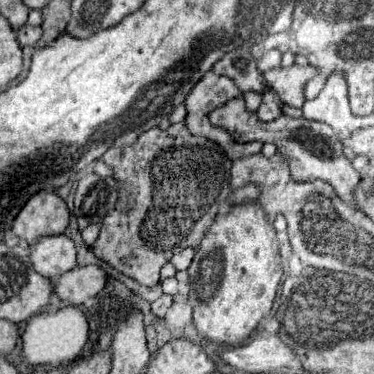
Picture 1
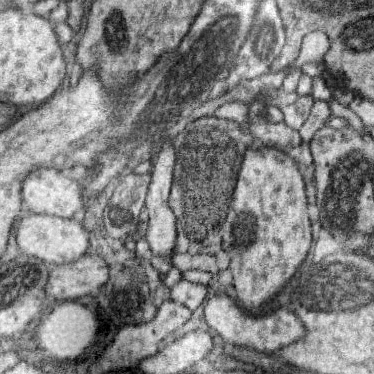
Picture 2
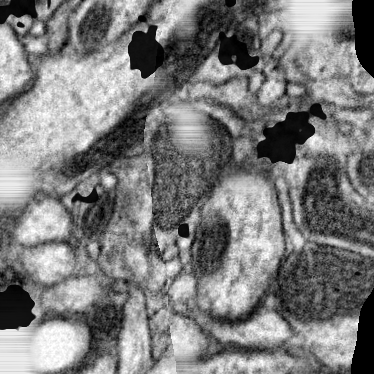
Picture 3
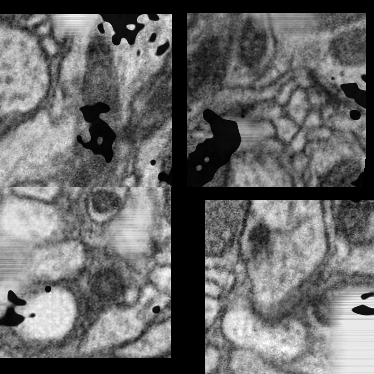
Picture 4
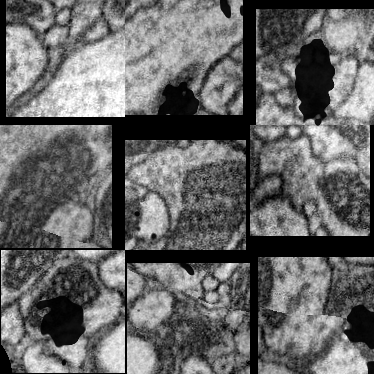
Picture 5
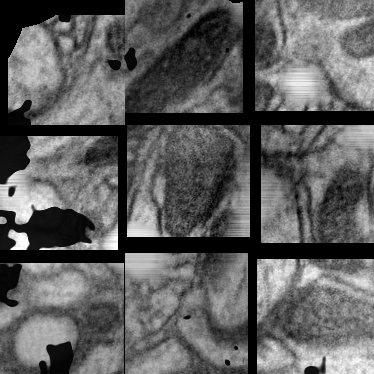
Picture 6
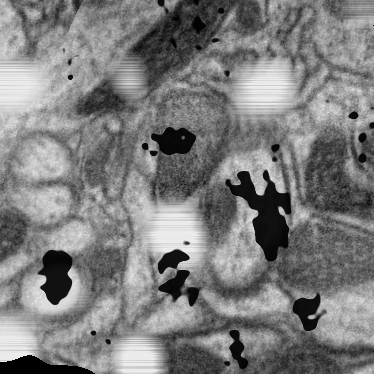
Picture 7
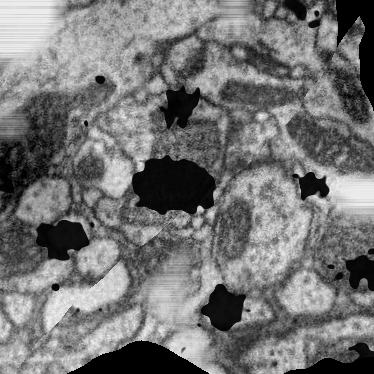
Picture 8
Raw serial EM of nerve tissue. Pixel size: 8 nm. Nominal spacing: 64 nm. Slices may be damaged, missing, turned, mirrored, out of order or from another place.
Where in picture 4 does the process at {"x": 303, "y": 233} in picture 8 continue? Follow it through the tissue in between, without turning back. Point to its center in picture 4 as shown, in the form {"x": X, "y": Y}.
{"x": 284, "y": 241}

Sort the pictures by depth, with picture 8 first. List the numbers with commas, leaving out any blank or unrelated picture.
8, 5, 1, 3, 7, 6, 2, 4

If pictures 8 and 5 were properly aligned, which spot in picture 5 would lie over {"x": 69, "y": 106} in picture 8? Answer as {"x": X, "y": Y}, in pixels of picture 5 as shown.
{"x": 93, "y": 134}

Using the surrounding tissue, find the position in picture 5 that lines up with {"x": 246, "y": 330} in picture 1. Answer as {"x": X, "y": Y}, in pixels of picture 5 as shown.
{"x": 318, "y": 339}

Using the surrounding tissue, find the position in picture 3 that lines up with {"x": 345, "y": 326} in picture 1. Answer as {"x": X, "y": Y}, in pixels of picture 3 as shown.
{"x": 348, "y": 303}

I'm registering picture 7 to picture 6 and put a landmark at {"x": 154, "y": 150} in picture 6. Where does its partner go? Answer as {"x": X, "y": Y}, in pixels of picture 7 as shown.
{"x": 144, "y": 120}

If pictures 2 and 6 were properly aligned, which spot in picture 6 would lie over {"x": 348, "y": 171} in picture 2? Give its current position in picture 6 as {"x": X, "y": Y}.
{"x": 342, "y": 183}

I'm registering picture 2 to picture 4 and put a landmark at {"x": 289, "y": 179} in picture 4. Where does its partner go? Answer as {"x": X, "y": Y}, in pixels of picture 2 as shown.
{"x": 298, "y": 167}

